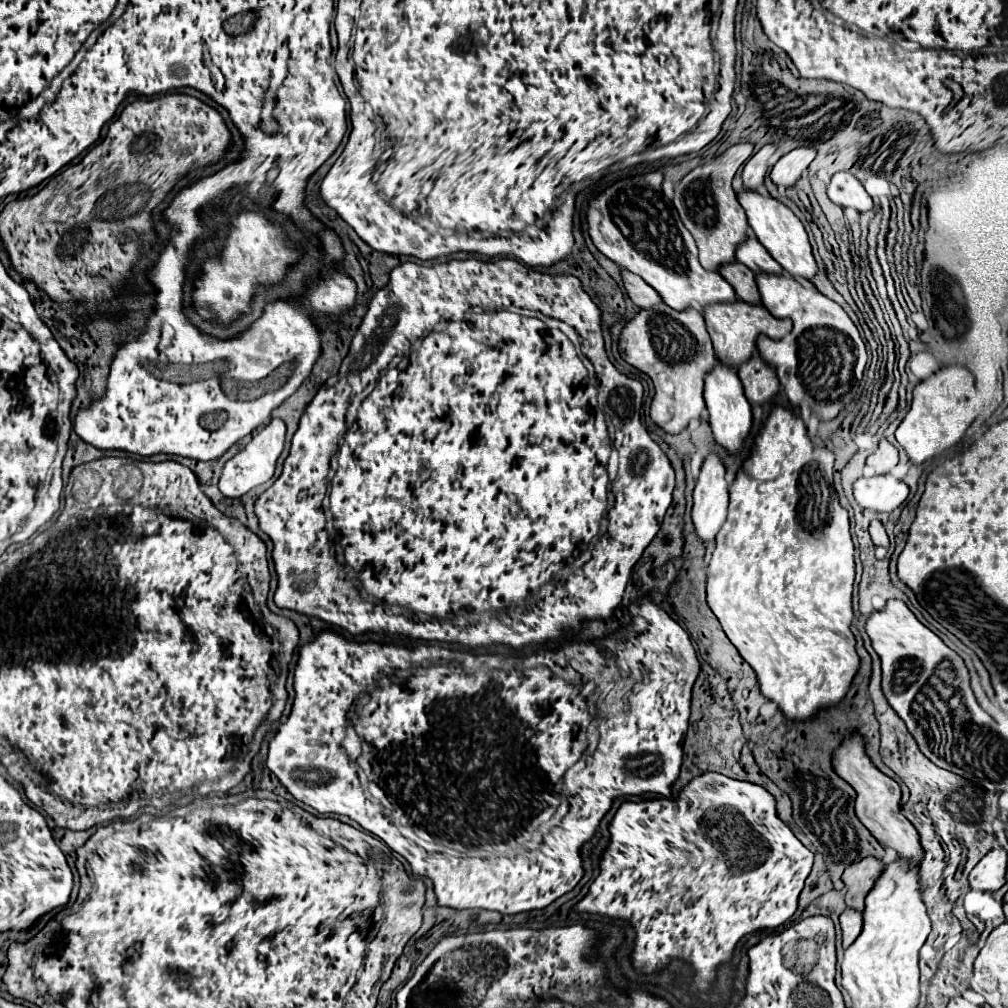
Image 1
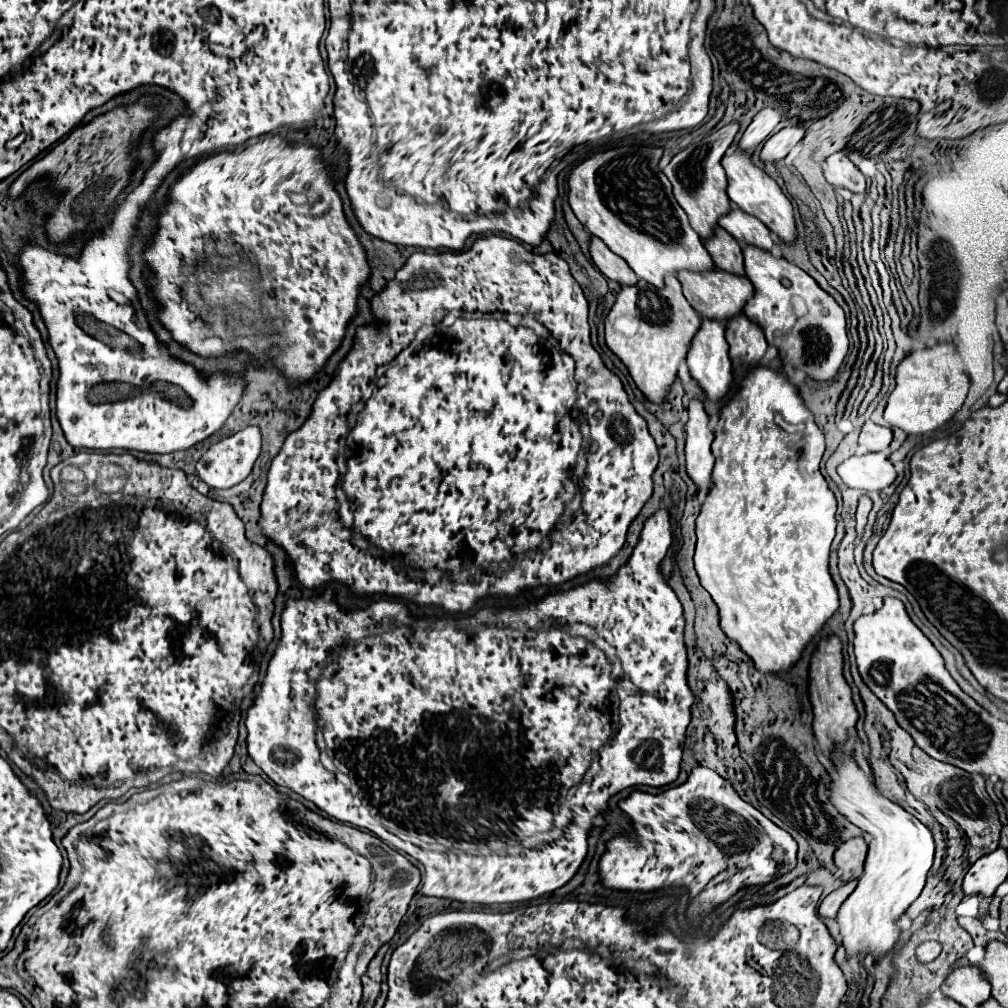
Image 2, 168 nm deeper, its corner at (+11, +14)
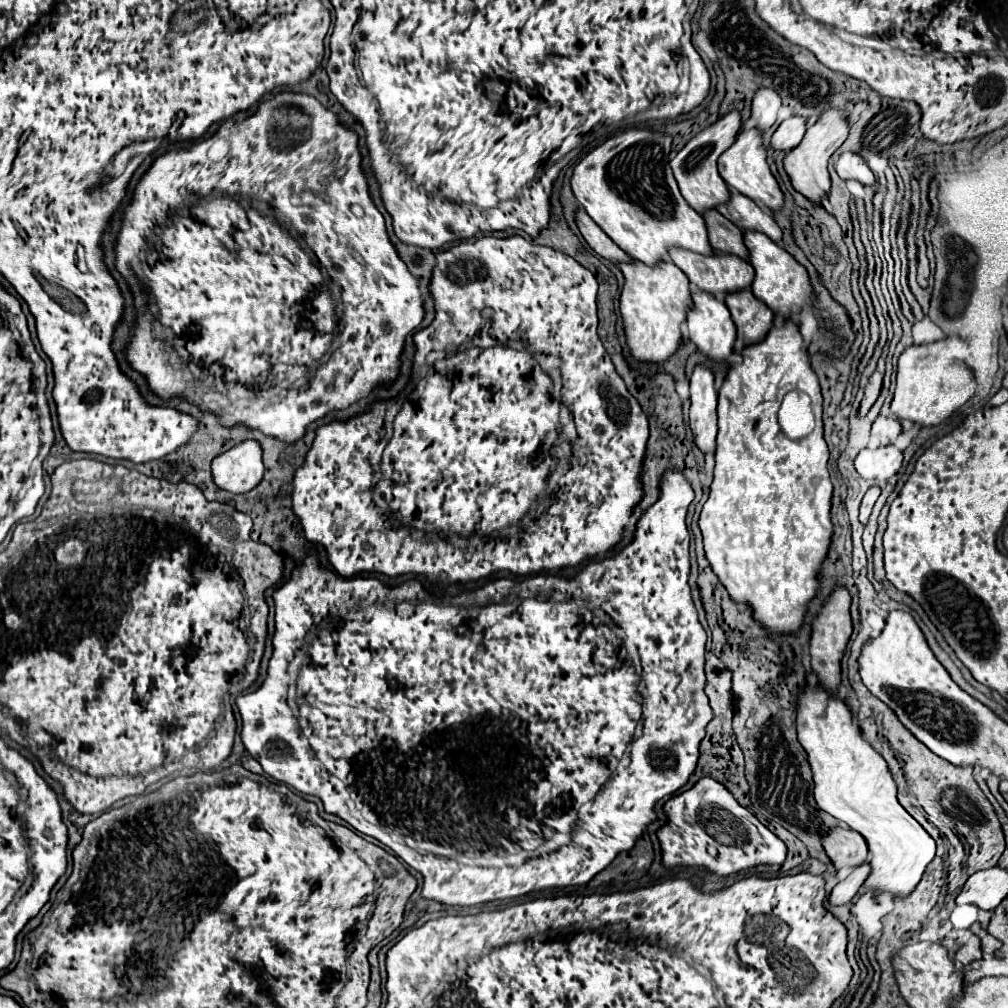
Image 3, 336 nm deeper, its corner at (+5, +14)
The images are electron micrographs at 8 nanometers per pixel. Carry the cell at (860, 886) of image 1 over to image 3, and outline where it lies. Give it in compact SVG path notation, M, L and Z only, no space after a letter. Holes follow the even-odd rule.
M830 828L828 834L822 838L822 848L836 870L844 866L854 868L866 862L868 856L866 840L858 832L846 828Z

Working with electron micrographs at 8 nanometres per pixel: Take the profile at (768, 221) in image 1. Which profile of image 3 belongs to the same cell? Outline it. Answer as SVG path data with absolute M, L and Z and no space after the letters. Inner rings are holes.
M752 128L752 130L740 130L734 144L722 152L718 158L718 172L724 178L724 182L732 188L736 188L740 194L754 198L758 204L766 206L768 210L778 210L784 204L784 194L778 188L776 178L772 176L768 162L766 162L766 150L762 144L762 132Z

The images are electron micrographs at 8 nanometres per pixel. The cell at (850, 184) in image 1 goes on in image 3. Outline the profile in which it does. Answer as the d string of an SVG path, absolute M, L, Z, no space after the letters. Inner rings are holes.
M844 152L836 164L836 172L842 180L858 180L866 186L874 184L874 174L872 170L868 168L866 160L860 156L860 154L854 154L854 152Z

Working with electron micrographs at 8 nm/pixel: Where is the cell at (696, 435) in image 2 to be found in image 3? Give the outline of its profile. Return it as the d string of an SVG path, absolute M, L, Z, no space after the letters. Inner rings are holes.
M696 364L690 378L690 428L694 442L702 452L714 452L714 440L718 432L716 416L716 388L714 374L708 366Z

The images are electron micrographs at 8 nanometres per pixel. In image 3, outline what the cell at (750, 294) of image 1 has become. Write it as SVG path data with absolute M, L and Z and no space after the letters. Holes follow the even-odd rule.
M716 208L706 210L702 214L702 218L706 222L710 246L716 252L736 254L740 258L746 258L748 256L748 250L746 250L744 240L742 240L742 230L738 226L734 226L728 218L724 218Z

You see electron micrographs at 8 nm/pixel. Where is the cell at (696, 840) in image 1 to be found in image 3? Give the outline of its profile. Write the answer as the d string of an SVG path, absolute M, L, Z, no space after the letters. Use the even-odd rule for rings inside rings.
M702 778L690 790L670 798L664 804L664 812L668 822L658 830L658 840L662 846L664 866L704 866L718 876L728 876L732 872L740 872L760 864L782 864L786 860L786 844L780 842L752 812L736 802L736 798L716 780Z

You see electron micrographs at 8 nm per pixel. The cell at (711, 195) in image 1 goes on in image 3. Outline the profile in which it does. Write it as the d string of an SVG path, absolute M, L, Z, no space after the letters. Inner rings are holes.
M730 110L726 116L718 118L714 124L710 124L708 128L704 128L702 132L698 132L672 160L670 166L674 170L674 176L678 180L680 192L686 198L686 202L696 210L696 212L704 212L708 208L716 208L718 204L724 204L730 196L728 196L728 186L722 180L722 176L718 174L716 168L716 160L718 156L734 142L734 138L738 136L742 128L740 122L740 112L738 110Z

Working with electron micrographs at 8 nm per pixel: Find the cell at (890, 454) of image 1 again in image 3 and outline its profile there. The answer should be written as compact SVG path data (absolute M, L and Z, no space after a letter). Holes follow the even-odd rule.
M880 416L874 426L872 426L872 434L876 438L880 438L882 444L894 444L898 434L902 432L902 426L900 426L900 420L892 418L892 416Z

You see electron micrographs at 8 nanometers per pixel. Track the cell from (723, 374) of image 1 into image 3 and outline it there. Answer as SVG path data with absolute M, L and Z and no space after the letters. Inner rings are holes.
M692 290L692 306L686 314L688 338L708 358L724 362L734 348L736 326L724 300L714 294Z

